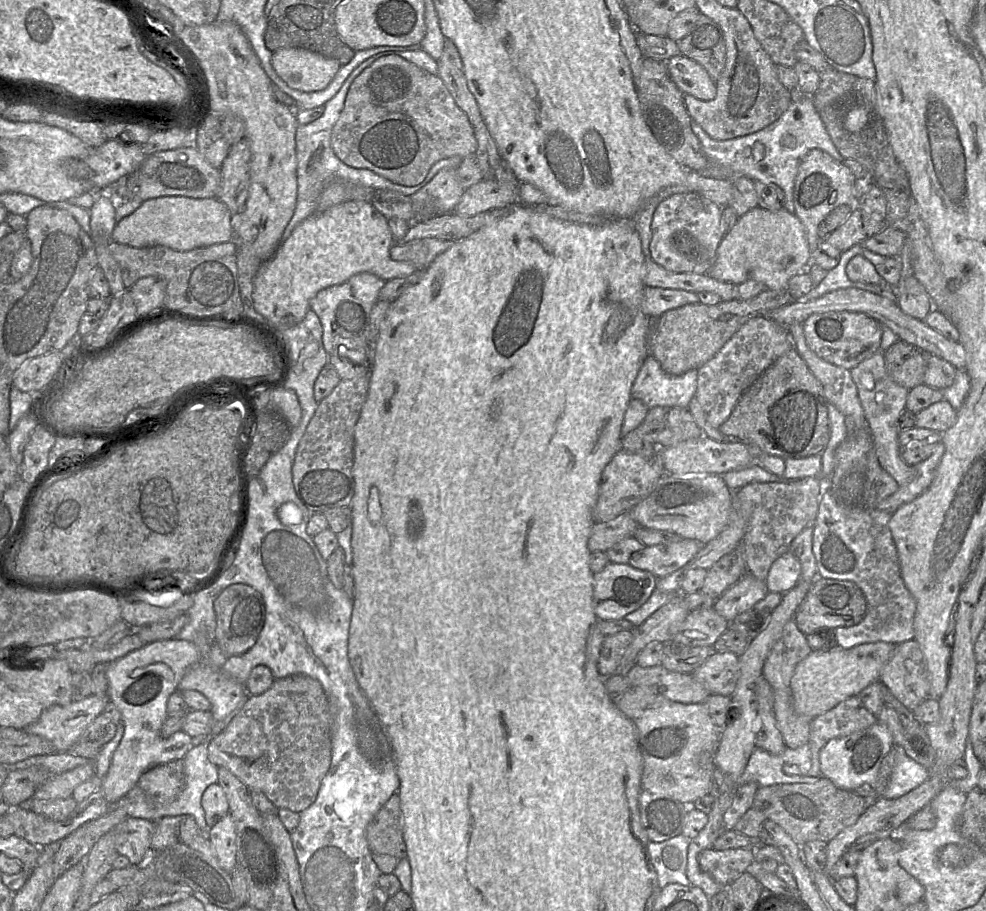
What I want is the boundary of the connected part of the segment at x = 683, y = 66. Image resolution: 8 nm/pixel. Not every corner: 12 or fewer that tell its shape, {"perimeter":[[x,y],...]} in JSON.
{"perimeter":[[680,54],[666,65],[684,94],[716,97],[716,82],[696,61]]}

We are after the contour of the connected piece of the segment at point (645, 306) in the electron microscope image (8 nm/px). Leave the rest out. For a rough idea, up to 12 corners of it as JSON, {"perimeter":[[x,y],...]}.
{"perimeter":[[645,287],[642,311],[657,318],[698,302],[693,292]]}

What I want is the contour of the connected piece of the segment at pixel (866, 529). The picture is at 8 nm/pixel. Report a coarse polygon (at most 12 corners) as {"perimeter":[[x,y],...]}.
{"perimeter":[[829,488],[812,543],[818,577],[852,581],[867,601],[849,649],[915,637],[892,513],[852,510]]}

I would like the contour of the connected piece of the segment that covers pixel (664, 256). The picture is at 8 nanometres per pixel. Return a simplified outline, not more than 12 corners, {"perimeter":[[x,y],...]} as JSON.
{"perimeter":[[697,192],[656,207],[651,259],[707,274],[724,238],[722,209]]}

